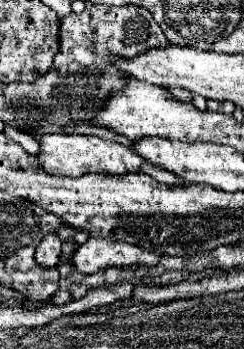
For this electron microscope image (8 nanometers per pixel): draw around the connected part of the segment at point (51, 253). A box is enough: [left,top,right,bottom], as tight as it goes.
[34,234,60,268]

